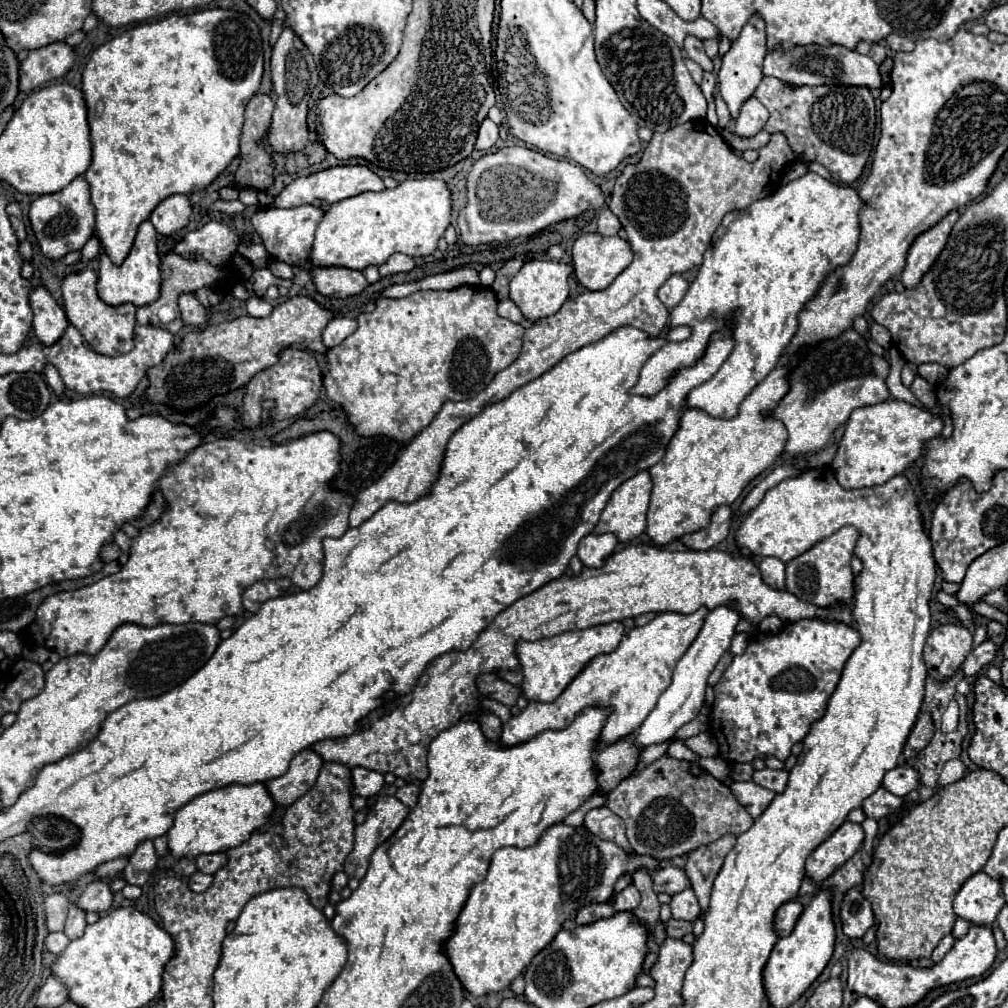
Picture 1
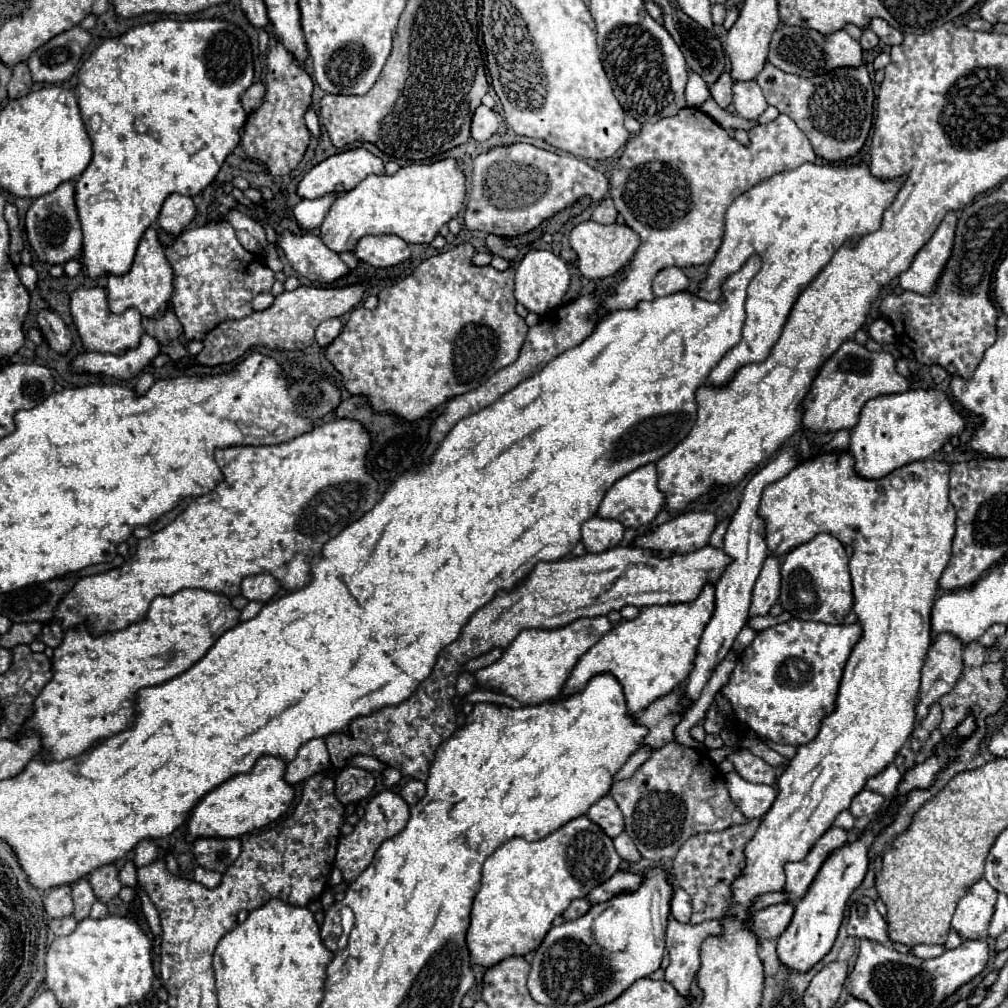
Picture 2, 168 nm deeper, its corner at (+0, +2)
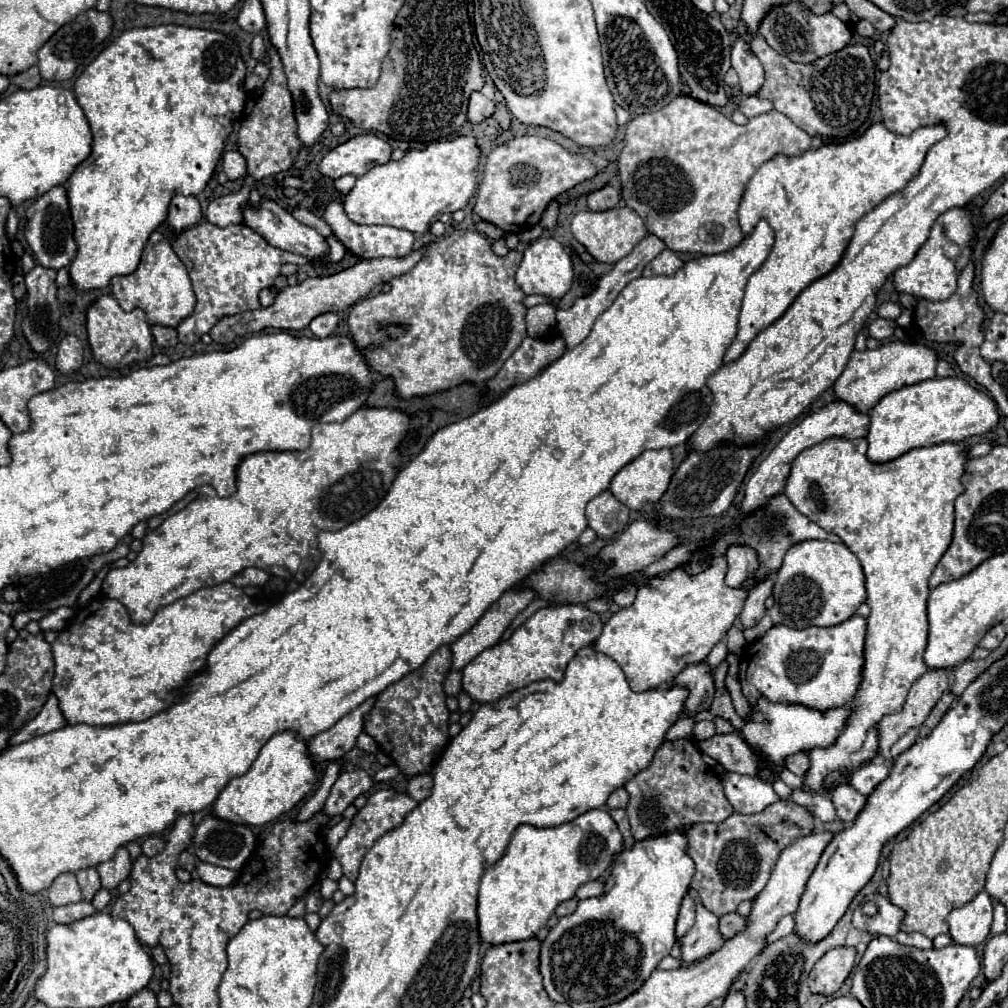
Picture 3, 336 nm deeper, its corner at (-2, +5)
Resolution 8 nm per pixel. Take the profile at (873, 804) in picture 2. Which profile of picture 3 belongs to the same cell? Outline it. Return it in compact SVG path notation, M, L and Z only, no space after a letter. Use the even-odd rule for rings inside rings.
M838 784L832 792L832 802L836 806L838 818L844 824L852 824L858 818L858 814L866 806L866 800L868 800L866 796L862 796L858 790L854 790L848 784Z

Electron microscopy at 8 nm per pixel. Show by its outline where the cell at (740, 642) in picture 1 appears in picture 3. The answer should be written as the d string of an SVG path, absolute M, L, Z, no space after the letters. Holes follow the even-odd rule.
M804 540L794 544L786 552L784 564L776 572L774 582L776 602L756 626L744 628L742 634L746 642L760 640L774 624L786 624L790 628L836 626L848 620L866 600L864 572L856 554L852 554L846 544L834 544L828 540Z

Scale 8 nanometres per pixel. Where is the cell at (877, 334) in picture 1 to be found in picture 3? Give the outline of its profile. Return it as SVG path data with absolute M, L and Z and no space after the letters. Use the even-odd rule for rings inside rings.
M876 318L876 320L868 326L868 334L870 334L872 338L876 338L876 340L886 340L886 338L892 336L894 328L896 328L896 322L884 320L884 318Z

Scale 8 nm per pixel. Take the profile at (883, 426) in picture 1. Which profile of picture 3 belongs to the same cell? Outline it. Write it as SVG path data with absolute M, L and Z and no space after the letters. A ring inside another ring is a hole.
M932 378L904 386L886 394L870 412L868 460L884 464L924 446L944 442L962 442L976 434L986 434L998 424L998 412L992 398L972 388L962 378Z

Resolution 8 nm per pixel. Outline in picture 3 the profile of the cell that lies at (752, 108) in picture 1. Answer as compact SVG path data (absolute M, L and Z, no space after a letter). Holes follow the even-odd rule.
M738 38L732 48L732 68L738 72L738 88L744 96L758 96L764 84L764 70L758 58L748 52L748 44L744 38Z

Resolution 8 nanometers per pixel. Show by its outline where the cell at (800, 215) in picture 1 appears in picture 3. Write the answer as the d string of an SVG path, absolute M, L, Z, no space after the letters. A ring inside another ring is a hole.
M874 124L866 130L864 136L846 142L846 144L824 144L822 148L806 150L798 158L788 156L774 156L772 160L764 162L760 170L750 178L740 206L738 206L738 222L744 236L750 236L752 230L760 220L768 220L768 224L774 230L774 246L770 250L770 256L766 262L750 276L746 284L746 294L740 310L738 320L738 336L732 342L732 346L726 350L724 364L732 362L734 358L742 356L742 352L748 348L748 344L758 336L760 330L774 324L794 302L794 298L814 280L828 274L842 258L856 220L860 220L864 214L868 214L874 206L878 206L882 200L886 200L890 194L902 190L908 186L908 182L920 172L920 166L924 162L924 156L932 144L942 140L946 136L946 130L942 124L938 126L924 126L912 132L912 136L896 136L886 130L884 124Z

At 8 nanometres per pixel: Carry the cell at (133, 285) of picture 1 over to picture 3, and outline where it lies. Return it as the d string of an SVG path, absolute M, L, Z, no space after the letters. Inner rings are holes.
M160 232L150 234L136 272L126 276L114 276L110 288L122 310L130 312L134 308L140 308L146 312L150 324L162 324L170 328L176 328L180 320L190 316L196 304L190 276L180 258L174 254L170 242Z

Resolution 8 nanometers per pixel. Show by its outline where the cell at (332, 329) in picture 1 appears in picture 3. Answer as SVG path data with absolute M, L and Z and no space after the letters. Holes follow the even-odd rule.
M328 312L328 314L322 314L322 316L316 316L312 322L310 322L310 330L316 338L328 338L334 334L338 326L338 316L334 312Z

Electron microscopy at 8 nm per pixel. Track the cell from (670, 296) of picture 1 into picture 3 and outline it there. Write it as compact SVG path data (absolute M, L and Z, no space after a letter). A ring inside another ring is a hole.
M662 250L646 268L644 276L672 276L676 274L684 262L672 252L672 250Z

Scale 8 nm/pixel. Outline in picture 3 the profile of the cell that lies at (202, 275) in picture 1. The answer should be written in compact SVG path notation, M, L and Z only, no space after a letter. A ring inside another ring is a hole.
M152 326L152 336L156 340L158 346L162 348L170 348L170 346L176 346L178 344L178 332L176 328L166 328L166 326Z

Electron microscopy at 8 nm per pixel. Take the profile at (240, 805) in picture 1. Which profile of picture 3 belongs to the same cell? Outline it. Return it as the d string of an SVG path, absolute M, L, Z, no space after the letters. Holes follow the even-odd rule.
M280 732L272 736L260 750L258 758L244 776L236 776L226 784L220 796L212 804L212 814L220 820L246 824L246 826L264 826L278 816L292 810L314 786L316 774L308 758L306 742L294 740L294 732Z

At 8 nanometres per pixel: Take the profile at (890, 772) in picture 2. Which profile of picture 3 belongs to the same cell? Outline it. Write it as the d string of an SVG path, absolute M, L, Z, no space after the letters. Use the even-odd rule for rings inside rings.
M868 762L862 768L858 768L852 776L850 776L850 784L864 796L872 794L872 790L884 782L888 778L890 770L884 766L884 762Z

